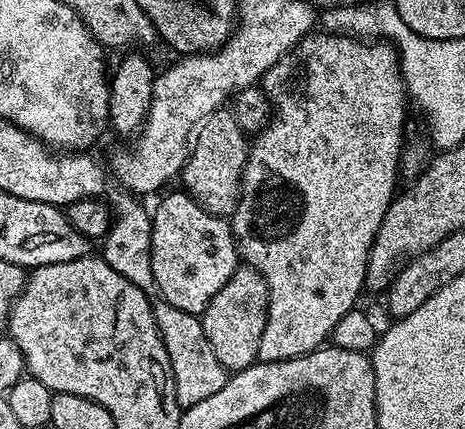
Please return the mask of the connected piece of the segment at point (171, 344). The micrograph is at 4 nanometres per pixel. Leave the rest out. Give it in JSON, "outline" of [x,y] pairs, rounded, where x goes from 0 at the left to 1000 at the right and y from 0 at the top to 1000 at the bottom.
{"outline":[[[351,697],[327,702],[331,744],[340,753],[340,772],[348,800],[357,809],[357,828],[366,828],[366,855],[374,874],[374,911],[383,921],[389,956],[417,949],[417,939],[434,939],[434,930],[452,930],[490,890],[492,862],[477,855],[469,828],[460,828],[452,809],[452,790],[443,790],[439,751],[419,730],[402,730]]]}

